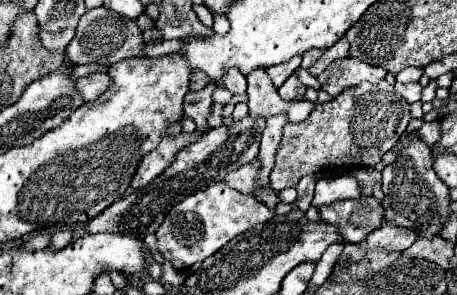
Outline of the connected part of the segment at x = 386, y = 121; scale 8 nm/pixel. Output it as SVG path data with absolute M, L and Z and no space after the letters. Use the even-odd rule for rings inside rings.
M385 79L379 85L361 85L343 91L333 101L325 105L315 105L311 115L301 123L287 123L283 127L283 139L277 151L277 161L271 171L271 183L269 187L275 191L281 191L285 187L295 187L301 177L315 175L323 169L365 169L373 167L383 159L383 155L401 139L401 135L407 129L407 123L411 121L409 115L409 103L389 85Z

